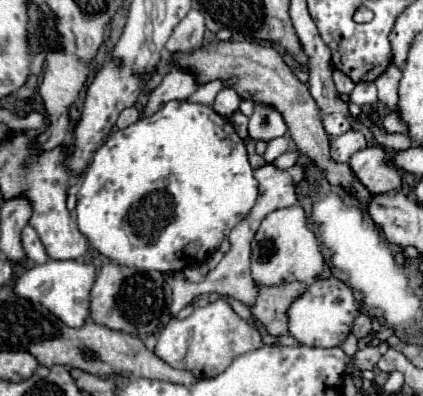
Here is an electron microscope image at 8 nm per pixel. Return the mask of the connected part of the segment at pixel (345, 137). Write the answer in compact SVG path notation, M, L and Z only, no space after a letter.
M349 130L331 140L331 158L335 162L349 162L349 158L367 146L365 136L357 130Z

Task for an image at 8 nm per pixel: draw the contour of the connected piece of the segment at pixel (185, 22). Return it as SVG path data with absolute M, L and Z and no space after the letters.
M191 10L173 30L169 42L167 42L167 50L175 52L175 50L191 50L197 44L201 44L205 38L205 20L203 14L199 10Z

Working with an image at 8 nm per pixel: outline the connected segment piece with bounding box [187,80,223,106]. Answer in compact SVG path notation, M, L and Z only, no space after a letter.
M215 80L215 82L209 82L209 84L205 84L205 86L199 86L187 100L189 102L195 102L195 104L205 104L205 106L211 106L213 104L213 100L215 100L215 96L217 96L217 92L223 88L223 84L221 84L221 80Z

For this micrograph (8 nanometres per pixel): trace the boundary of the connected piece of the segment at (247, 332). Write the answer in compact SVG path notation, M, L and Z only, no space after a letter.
M217 300L205 308L195 308L185 320L171 320L159 334L155 356L167 362L171 368L193 372L197 378L213 378L221 374L233 362L233 358L261 346L261 334L241 320L227 302Z

